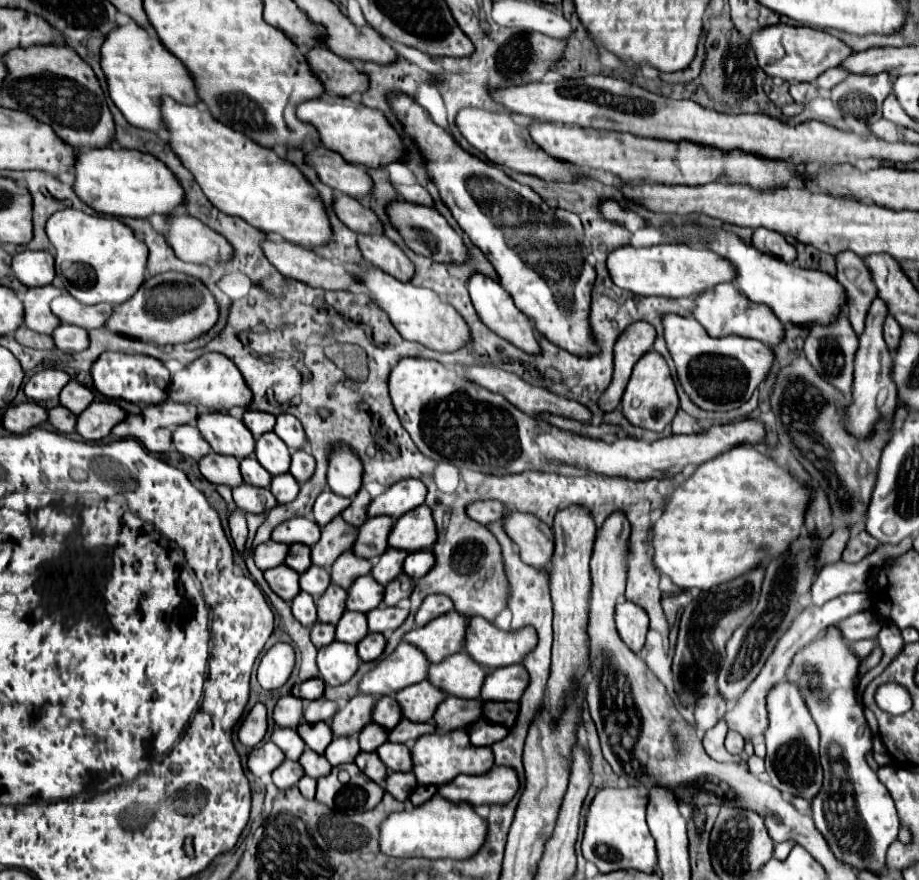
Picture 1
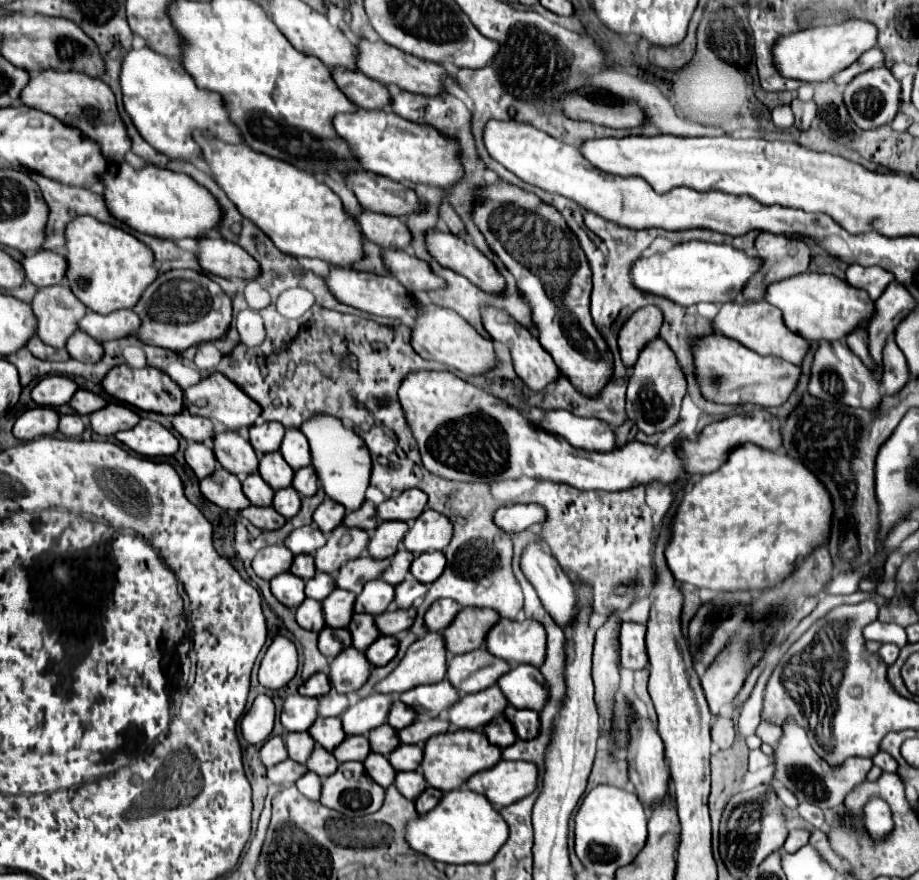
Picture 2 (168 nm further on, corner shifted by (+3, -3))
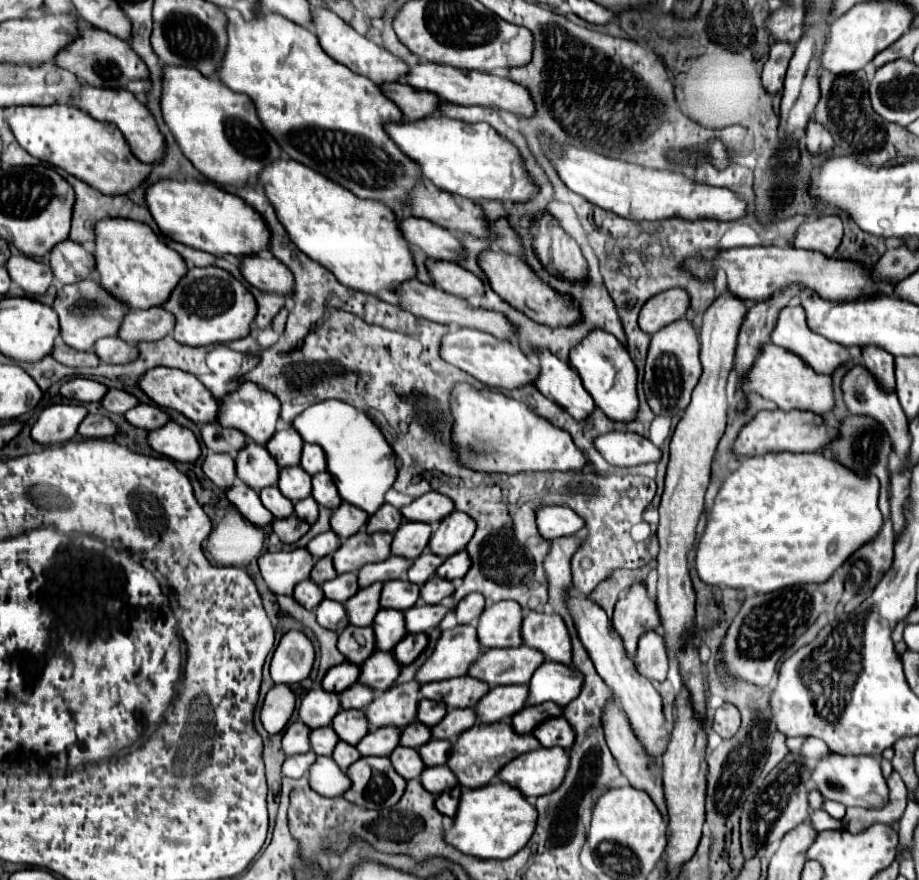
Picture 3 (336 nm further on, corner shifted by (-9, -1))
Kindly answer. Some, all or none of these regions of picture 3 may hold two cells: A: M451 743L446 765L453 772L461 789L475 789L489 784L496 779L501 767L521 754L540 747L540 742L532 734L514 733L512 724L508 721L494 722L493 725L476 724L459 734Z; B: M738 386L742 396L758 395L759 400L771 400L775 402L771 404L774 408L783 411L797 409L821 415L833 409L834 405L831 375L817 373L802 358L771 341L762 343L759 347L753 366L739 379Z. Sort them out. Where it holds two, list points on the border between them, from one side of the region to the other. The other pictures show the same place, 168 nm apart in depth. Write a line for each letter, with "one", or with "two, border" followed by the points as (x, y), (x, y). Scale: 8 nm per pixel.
A: one
B: one

